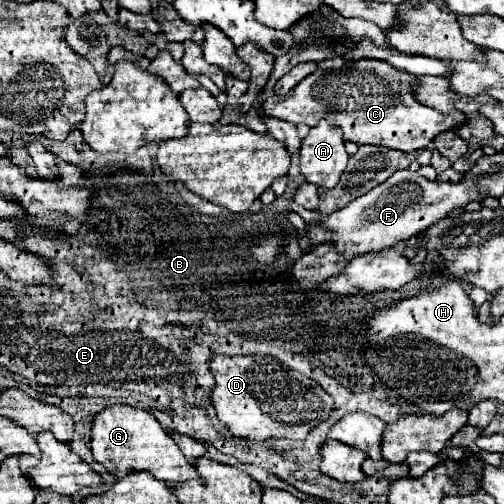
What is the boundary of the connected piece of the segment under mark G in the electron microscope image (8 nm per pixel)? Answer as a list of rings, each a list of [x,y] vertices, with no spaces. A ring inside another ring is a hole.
[[[116,404],[98,412],[92,422],[90,450],[94,460],[100,462],[116,478],[126,476],[126,472],[130,470],[146,470],[162,482],[186,482],[198,478],[194,464],[184,458],[176,442],[158,424],[158,420],[154,420],[150,412],[134,406]]]

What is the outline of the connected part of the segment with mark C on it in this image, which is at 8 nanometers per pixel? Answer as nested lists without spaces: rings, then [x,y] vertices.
[[[362,60],[362,64],[356,66],[354,72],[344,72],[316,70],[314,74],[306,76],[302,84],[296,84],[284,100],[276,94],[264,100],[264,116],[306,126],[314,126],[318,124],[318,120],[326,118],[330,124],[342,128],[344,140],[350,140],[354,144],[382,144],[386,148],[402,152],[428,148],[430,140],[438,132],[452,130],[466,122],[466,114],[460,110],[442,114],[434,108],[416,102],[412,98],[412,88],[416,84],[414,76],[400,72],[398,68],[382,60]]]

